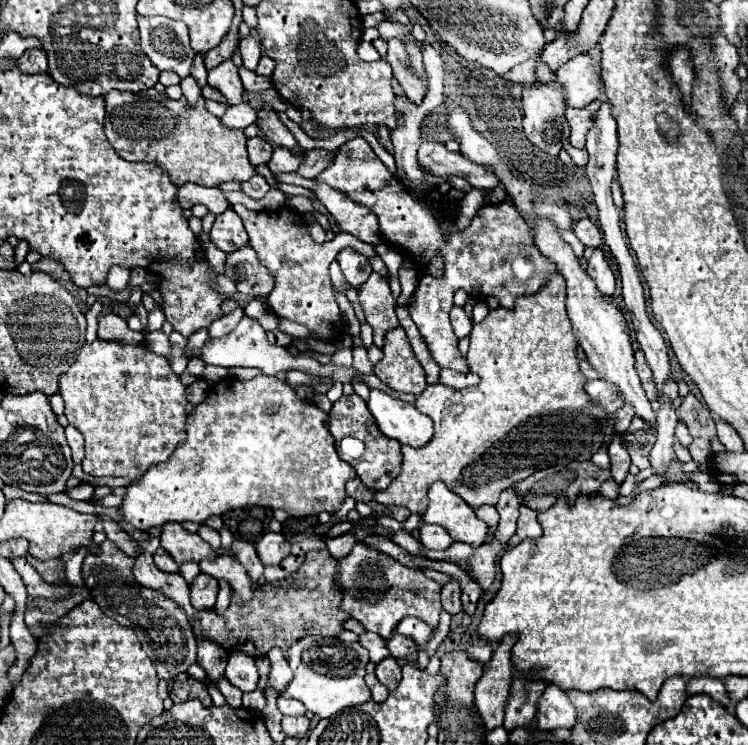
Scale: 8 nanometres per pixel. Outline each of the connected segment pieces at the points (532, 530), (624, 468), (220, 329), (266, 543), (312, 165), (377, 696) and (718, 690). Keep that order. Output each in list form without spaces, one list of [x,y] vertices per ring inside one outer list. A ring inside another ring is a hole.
[[[521,505],[521,515],[517,519],[517,537],[523,539],[537,539],[541,535],[541,527],[537,523],[537,513]]]
[[[613,437],[611,445],[609,445],[609,459],[611,459],[611,477],[615,479],[617,485],[621,485],[625,481],[625,475],[629,473],[629,453],[625,451],[621,437]]]
[[[237,307],[235,311],[219,317],[217,321],[213,321],[209,325],[209,337],[223,337],[223,335],[231,333],[239,325],[241,319],[243,319],[243,307]]]
[[[273,531],[263,533],[255,547],[263,565],[277,565],[291,553],[291,543],[281,533]]]
[[[313,149],[313,151],[305,151],[303,155],[303,167],[299,167],[299,175],[305,177],[305,179],[313,179],[317,177],[323,169],[327,169],[331,165],[331,157],[325,149]]]
[[[367,675],[367,677],[365,677],[365,683],[367,683],[367,687],[371,689],[371,699],[373,699],[375,703],[383,703],[383,701],[387,699],[389,691],[387,691],[387,687],[383,687],[383,685],[377,681],[375,675]]]
[[[695,677],[695,679],[689,679],[689,683],[687,683],[687,697],[689,695],[709,695],[717,703],[721,703],[723,707],[731,705],[723,681],[721,679],[713,679],[713,677]]]

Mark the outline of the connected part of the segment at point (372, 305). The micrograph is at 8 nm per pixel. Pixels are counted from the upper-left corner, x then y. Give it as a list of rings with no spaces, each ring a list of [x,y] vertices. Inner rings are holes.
[[[371,273],[365,285],[357,291],[359,303],[365,311],[365,319],[373,329],[373,341],[377,347],[383,347],[383,337],[387,329],[399,325],[395,315],[395,299],[391,295],[389,283],[379,273]]]

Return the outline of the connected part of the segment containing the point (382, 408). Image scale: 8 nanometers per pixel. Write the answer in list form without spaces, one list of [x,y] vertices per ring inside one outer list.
[[[371,389],[367,407],[375,417],[379,431],[397,439],[401,445],[423,447],[433,437],[433,421],[427,415],[381,389]]]

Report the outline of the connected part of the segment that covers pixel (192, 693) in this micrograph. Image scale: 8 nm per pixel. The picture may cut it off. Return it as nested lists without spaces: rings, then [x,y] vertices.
[[[187,679],[187,685],[189,685],[189,699],[199,699],[205,707],[211,707],[211,697],[207,693],[207,685],[203,681],[197,681],[197,679]]]

